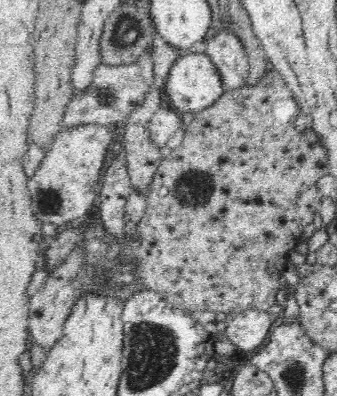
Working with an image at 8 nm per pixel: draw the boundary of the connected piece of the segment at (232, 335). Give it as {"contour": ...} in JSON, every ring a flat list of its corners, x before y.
{"contour":[[247,309,235,312,233,319,226,324,225,334,237,348,251,351,265,342,273,322,267,311]]}

